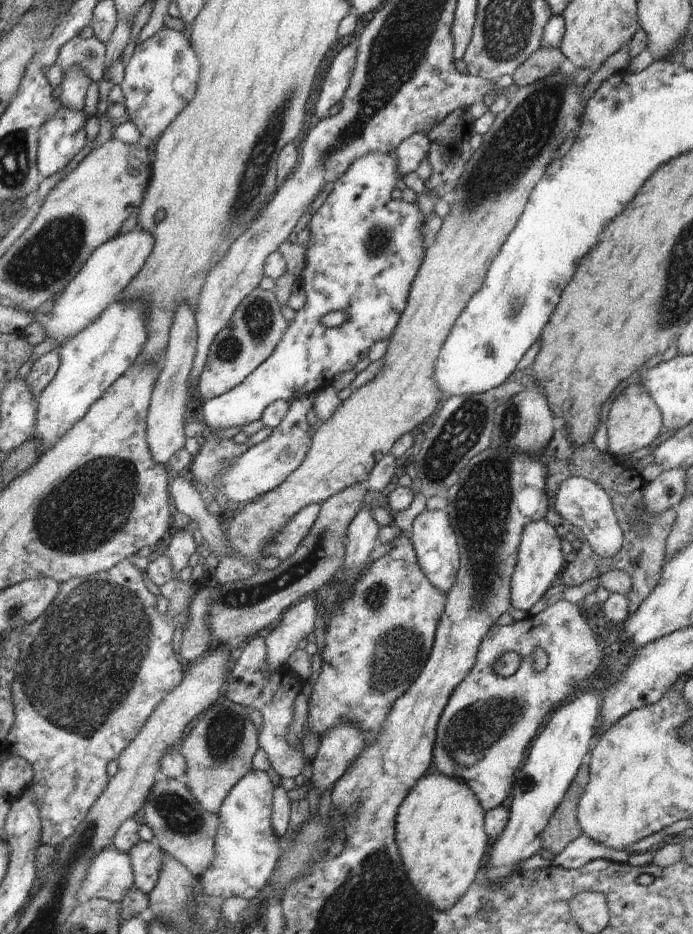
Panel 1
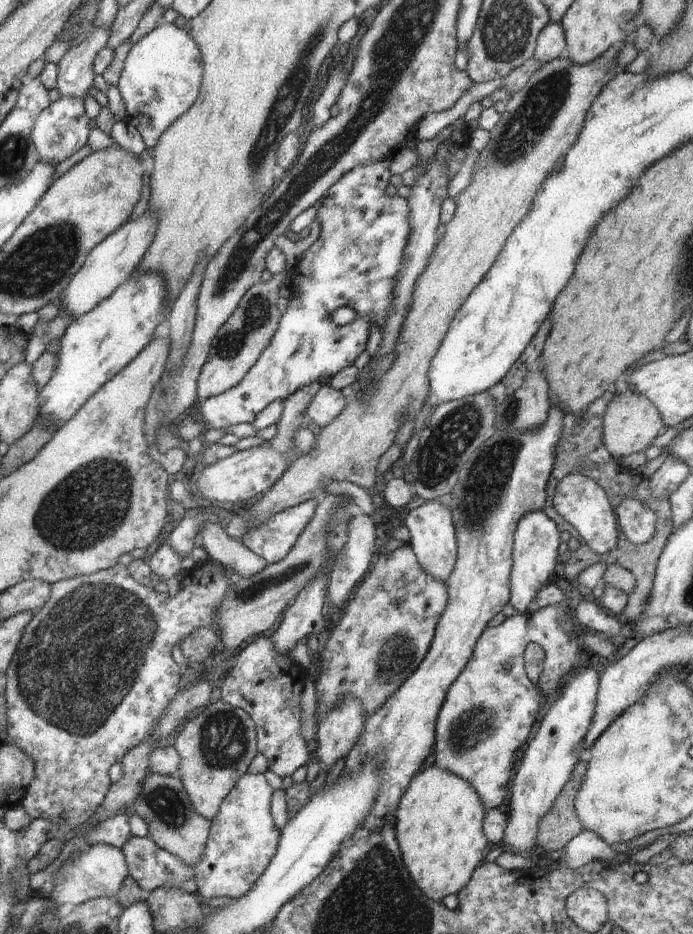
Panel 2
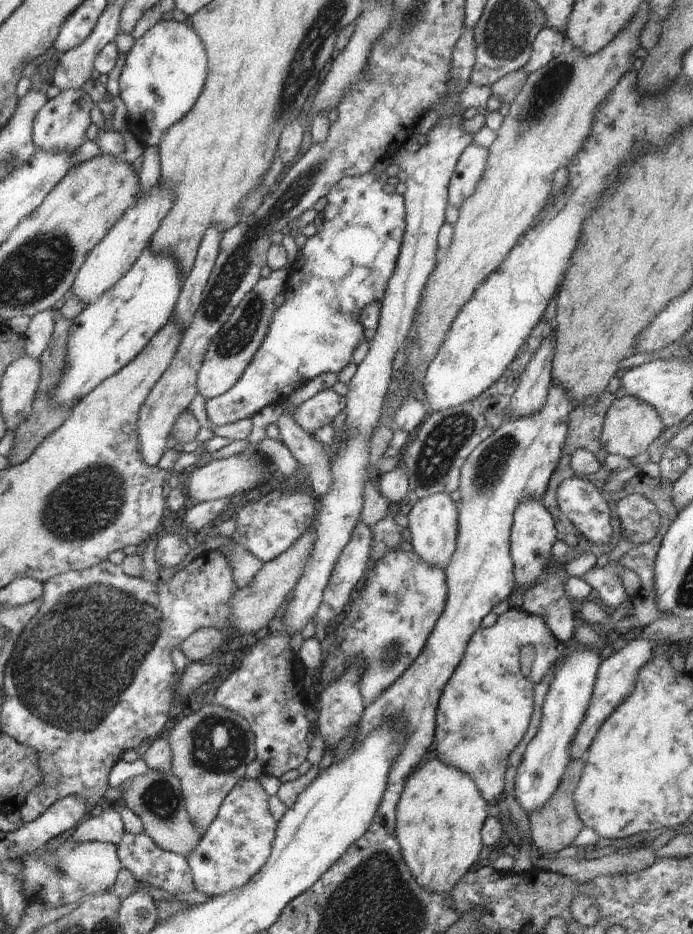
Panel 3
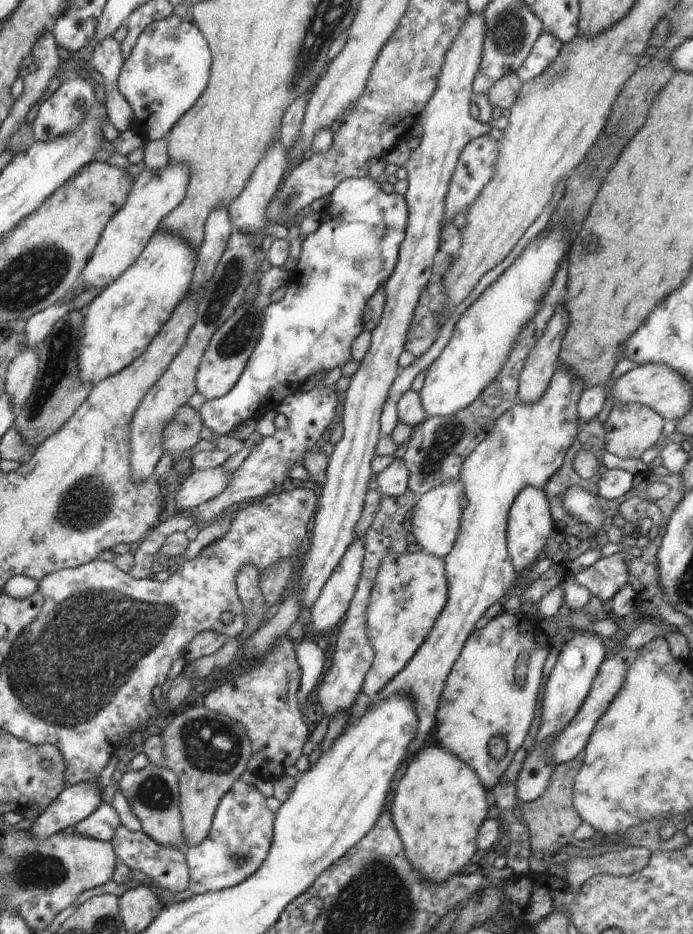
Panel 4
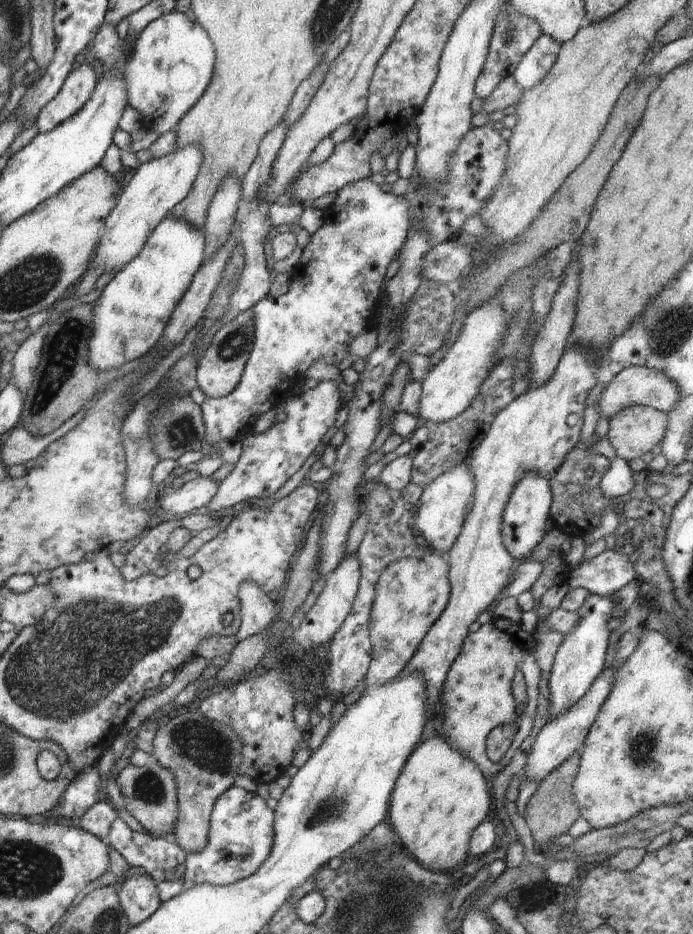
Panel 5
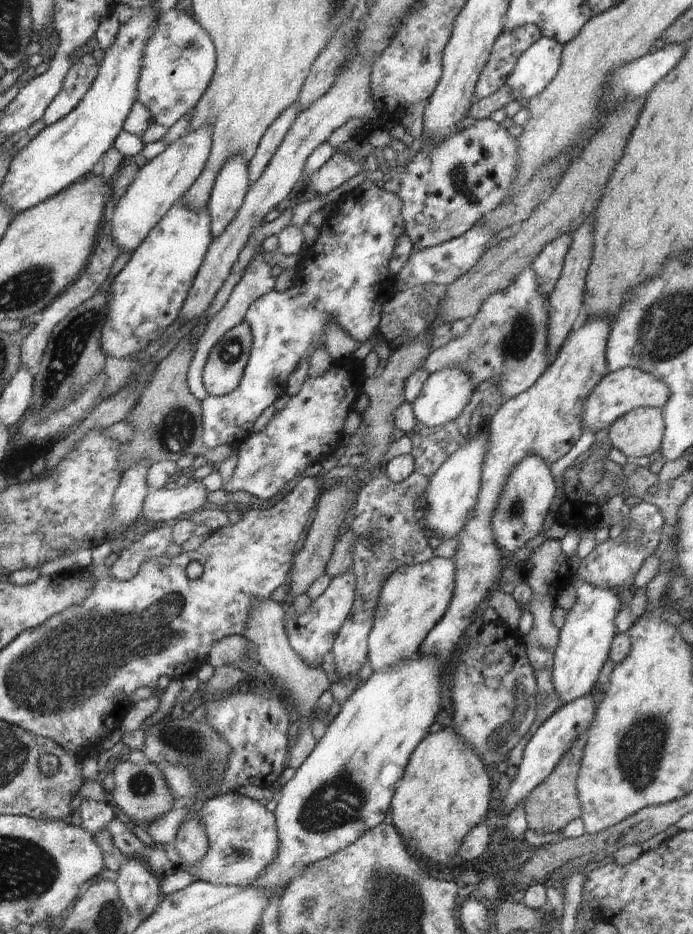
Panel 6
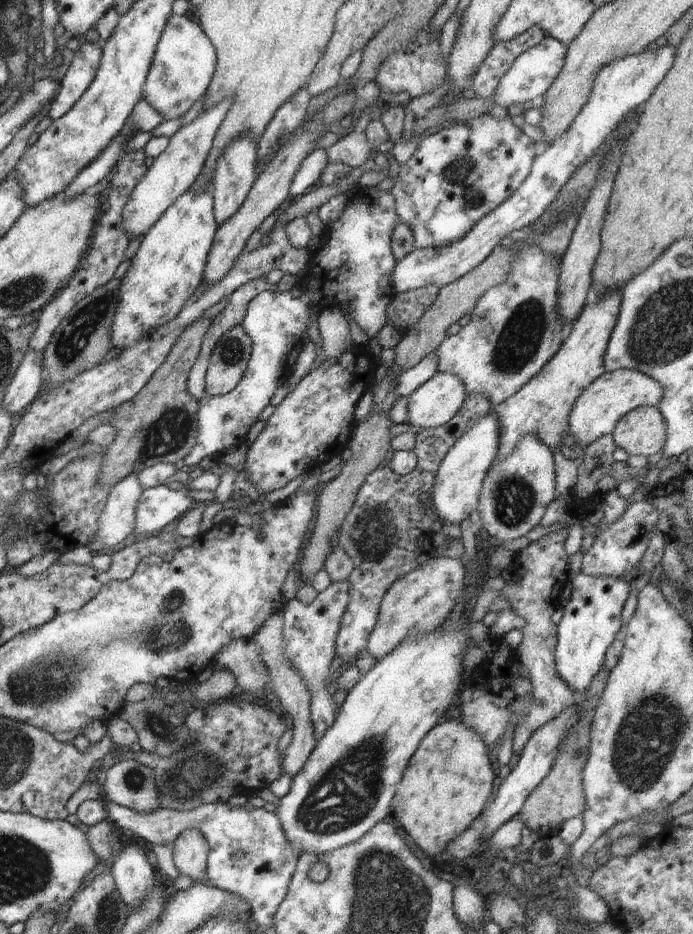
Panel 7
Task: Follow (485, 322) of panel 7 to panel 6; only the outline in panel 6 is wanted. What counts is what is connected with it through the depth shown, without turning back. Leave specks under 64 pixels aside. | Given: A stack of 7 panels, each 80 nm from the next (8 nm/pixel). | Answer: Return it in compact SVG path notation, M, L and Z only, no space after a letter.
M531 266L525 268L515 280L512 281L503 291L491 294L480 307L480 310L476 313L476 316L469 320L469 328L466 334L458 339L451 340L449 343L446 343L443 347L437 348L435 351L432 351L424 360L425 370L429 373L438 372L440 369L446 367L462 367L468 371L468 374L471 376L471 381L473 385L479 385L481 382L484 382L488 379L494 379L499 384L499 392L502 393L507 399L514 398L520 393L523 393L525 390L528 390L537 380L542 376L542 373L547 369L548 358L550 356L547 354L547 322L549 317L548 301L544 301L540 296L540 293L537 291L537 280L534 274L534 271L531 269Z

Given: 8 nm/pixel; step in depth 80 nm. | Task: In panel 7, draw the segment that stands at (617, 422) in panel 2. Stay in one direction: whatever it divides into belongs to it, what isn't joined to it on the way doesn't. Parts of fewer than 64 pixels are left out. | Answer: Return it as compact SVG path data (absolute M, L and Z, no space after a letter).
M644 405L627 412L611 432L618 449L650 458L663 450L666 423L658 407Z

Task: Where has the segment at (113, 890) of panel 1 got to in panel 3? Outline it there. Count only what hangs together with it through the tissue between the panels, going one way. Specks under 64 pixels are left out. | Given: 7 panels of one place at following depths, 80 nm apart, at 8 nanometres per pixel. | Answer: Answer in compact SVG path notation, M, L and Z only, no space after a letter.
M66 840L55 852L46 851L45 846L36 852L26 855L23 858L23 877L26 904L48 903L53 907L59 907L70 902L80 902L84 896L106 893L113 889L118 873L123 869L120 857L117 853L117 846L110 843L90 841L87 843L74 843Z

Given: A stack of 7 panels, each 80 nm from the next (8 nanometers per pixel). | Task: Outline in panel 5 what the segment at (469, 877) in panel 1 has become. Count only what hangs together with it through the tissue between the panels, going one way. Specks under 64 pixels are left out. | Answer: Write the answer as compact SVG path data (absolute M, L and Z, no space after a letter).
M442 737L420 743L408 757L392 791L388 818L390 827L398 834L400 846L422 868L433 873L449 871L468 858L469 842L476 827L490 812L491 800L486 790L487 778L482 771L458 750L454 750Z

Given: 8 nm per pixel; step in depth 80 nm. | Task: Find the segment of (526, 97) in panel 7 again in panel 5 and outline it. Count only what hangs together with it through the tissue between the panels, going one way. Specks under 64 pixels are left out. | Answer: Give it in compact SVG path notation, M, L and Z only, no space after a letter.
M540 35L534 46L520 59L514 71L514 80L527 91L535 87L556 62L561 44L551 36Z

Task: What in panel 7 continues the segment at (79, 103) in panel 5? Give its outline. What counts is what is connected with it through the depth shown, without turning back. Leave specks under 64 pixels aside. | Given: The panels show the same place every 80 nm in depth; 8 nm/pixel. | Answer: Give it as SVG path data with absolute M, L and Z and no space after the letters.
M86 42L75 52L67 73L60 81L61 87L49 104L47 115L52 120L64 116L91 86L100 66L103 53L101 48L101 42L95 45Z

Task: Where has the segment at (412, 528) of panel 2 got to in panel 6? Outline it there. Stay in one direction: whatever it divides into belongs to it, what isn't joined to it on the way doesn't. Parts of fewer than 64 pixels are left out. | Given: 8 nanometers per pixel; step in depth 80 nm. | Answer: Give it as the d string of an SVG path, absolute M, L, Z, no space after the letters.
M487 428L472 436L471 440L462 445L430 478L426 487L425 502L427 511L423 516L423 523L434 537L441 538L442 542L448 538L458 536L467 523L470 510L475 508L478 493L481 487L481 468L487 443Z

